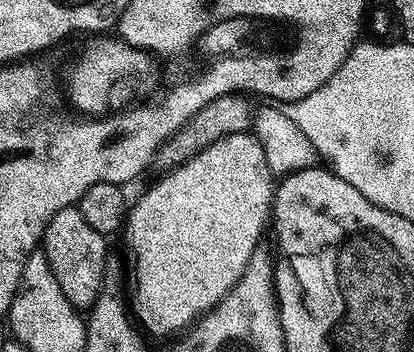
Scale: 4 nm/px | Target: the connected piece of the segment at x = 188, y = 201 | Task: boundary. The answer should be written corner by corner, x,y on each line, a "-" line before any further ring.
252,132
246,134
231,134
198,152
189,162
184,162
181,166
169,169
165,178
160,178
136,203
130,206
130,213
122,227
124,242
132,249
132,274
136,277
136,283
132,286
132,304
130,300
130,310
135,321
139,323
145,331
152,334
176,334
179,330
187,331
201,316
208,314
215,309
229,292
238,284
238,280
246,272
248,265
252,263
252,253
261,245
260,237
270,222
272,212
272,195
274,193
274,175
270,167
267,166
266,155
263,146

